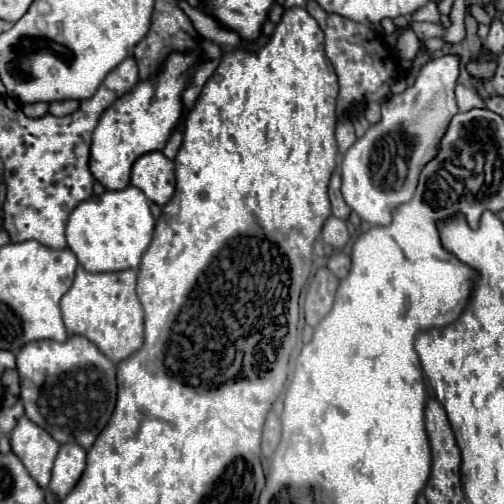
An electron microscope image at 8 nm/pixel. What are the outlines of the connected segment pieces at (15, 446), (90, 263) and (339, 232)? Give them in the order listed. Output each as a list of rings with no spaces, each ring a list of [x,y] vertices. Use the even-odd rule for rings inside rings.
[[[22,416],[10,434],[12,452],[22,460],[30,476],[46,488],[52,474],[52,464],[58,454],[58,442],[38,424]]]
[[[126,186],[124,190],[106,190],[78,204],[70,214],[66,240],[78,262],[88,272],[118,272],[138,268],[142,252],[150,246],[154,232],[154,216],[146,194],[140,188]]]
[[[328,216],[326,218],[320,236],[322,236],[322,240],[326,244],[330,244],[334,248],[342,248],[348,242],[348,238],[350,238],[348,228],[346,228],[346,222],[340,220],[340,218],[336,218],[336,216]]]

